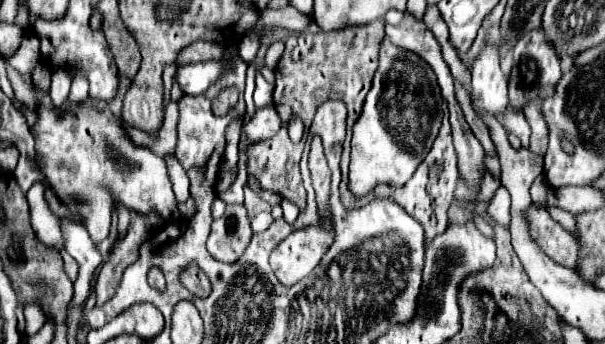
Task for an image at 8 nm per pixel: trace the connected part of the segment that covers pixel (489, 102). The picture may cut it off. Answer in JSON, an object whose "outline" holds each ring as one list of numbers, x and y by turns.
{"outline":[[486,46,480,50,478,58,472,62,472,90,474,108,488,110,497,116,503,114,509,105,509,77,500,70,500,56,496,46]]}

